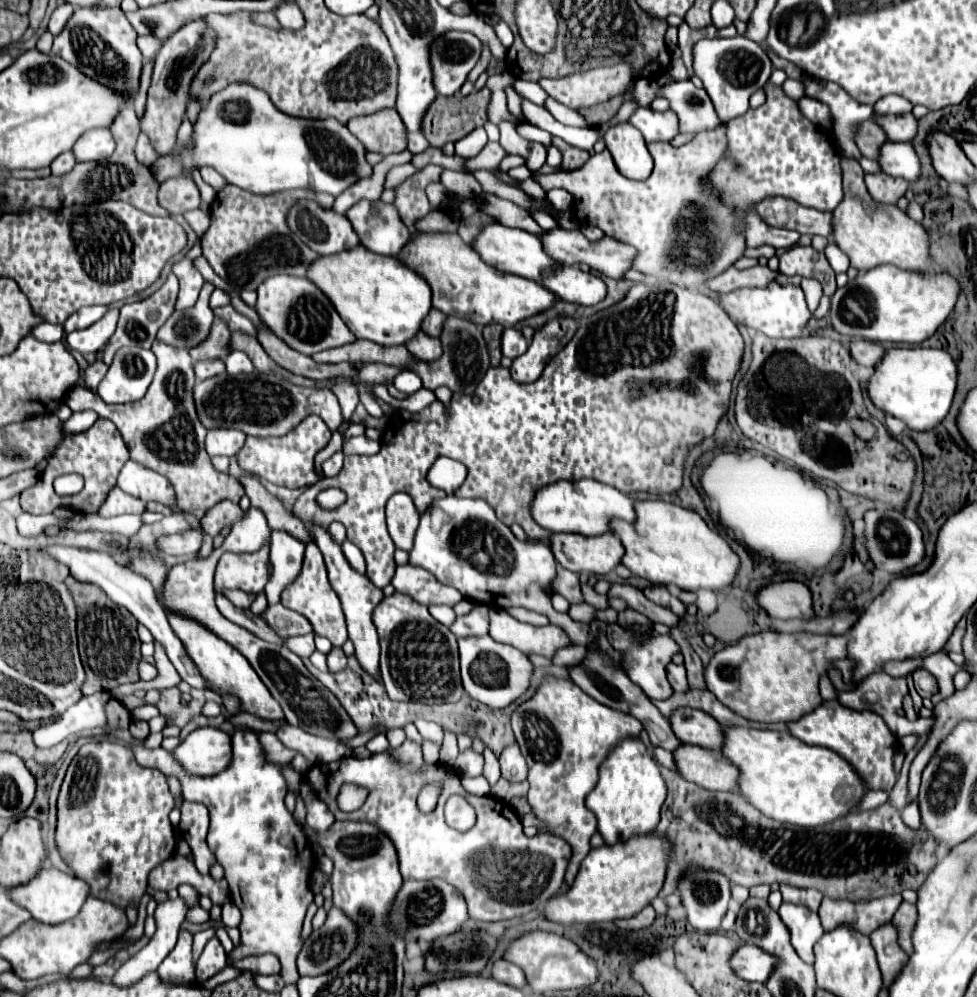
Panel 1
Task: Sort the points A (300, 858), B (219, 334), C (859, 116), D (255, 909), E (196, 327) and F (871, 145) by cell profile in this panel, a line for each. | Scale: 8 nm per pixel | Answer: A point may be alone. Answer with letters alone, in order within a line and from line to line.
A D
B
C
E
F

